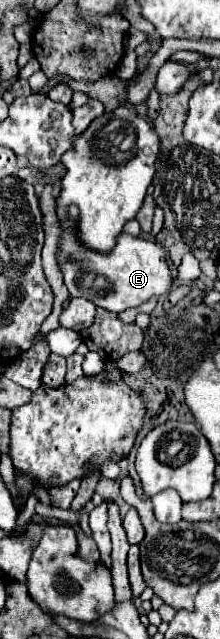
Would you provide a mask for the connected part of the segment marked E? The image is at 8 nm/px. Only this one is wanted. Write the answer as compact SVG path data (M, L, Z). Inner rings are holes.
M60 222L60 228L62 228L62 236L58 242L56 258L60 262L60 270L64 274L64 282L72 298L76 296L90 298L96 306L102 306L112 312L124 312L128 308L148 302L152 296L160 298L172 292L174 276L166 262L166 252L158 242L134 238L122 232L116 240L114 250L102 256L102 254L82 248L70 224ZM64 254L68 254L66 260L64 260Z

